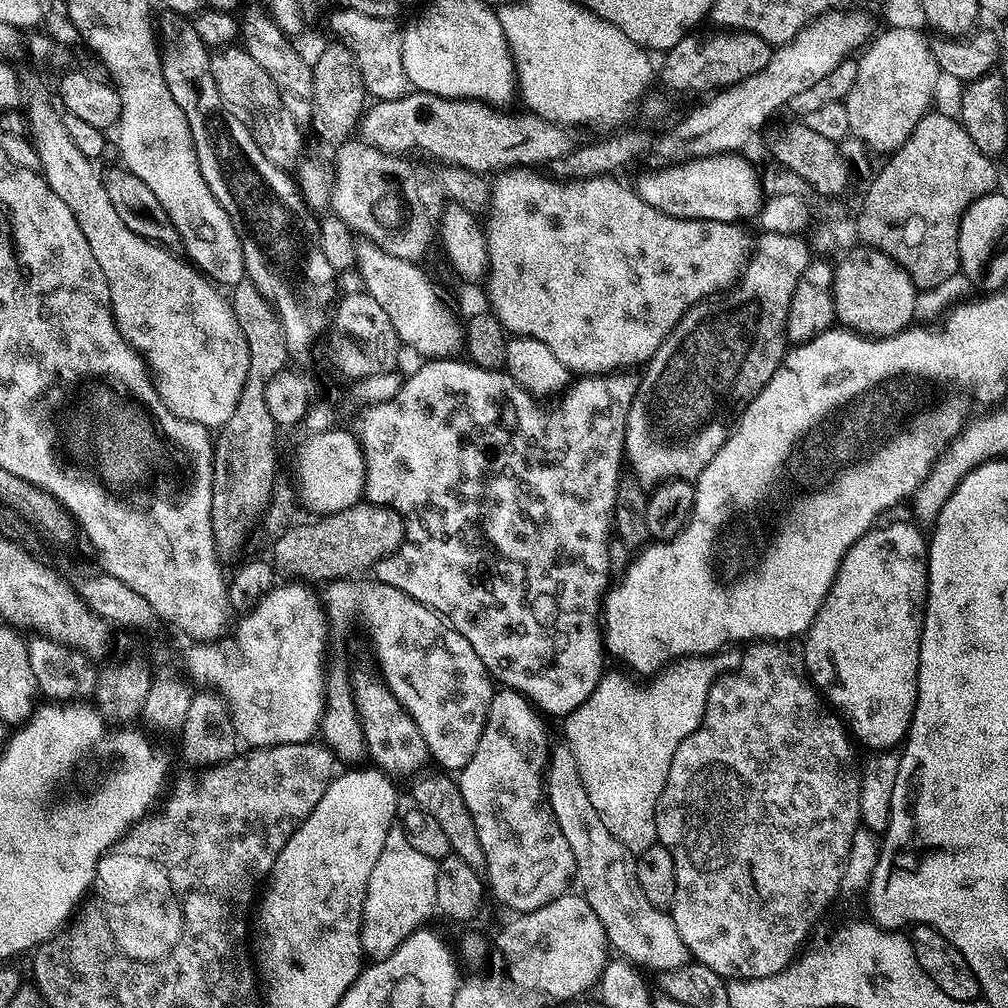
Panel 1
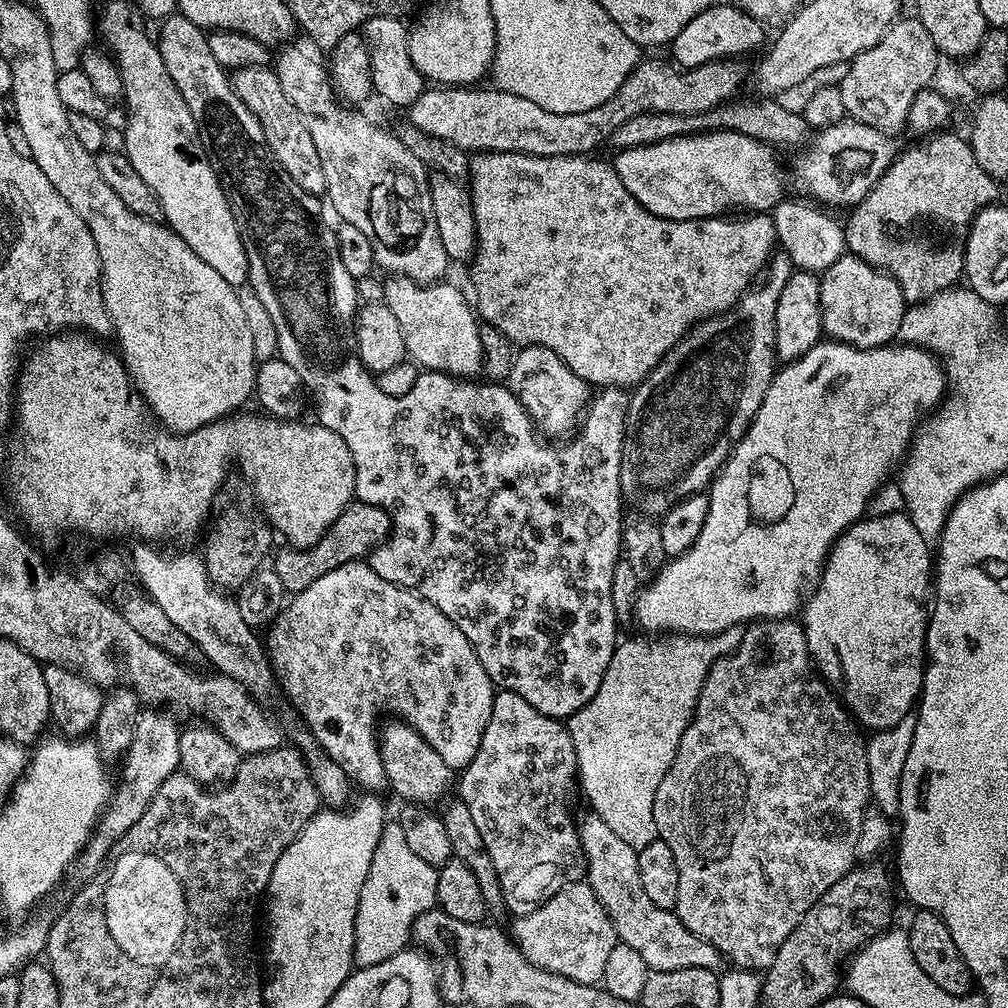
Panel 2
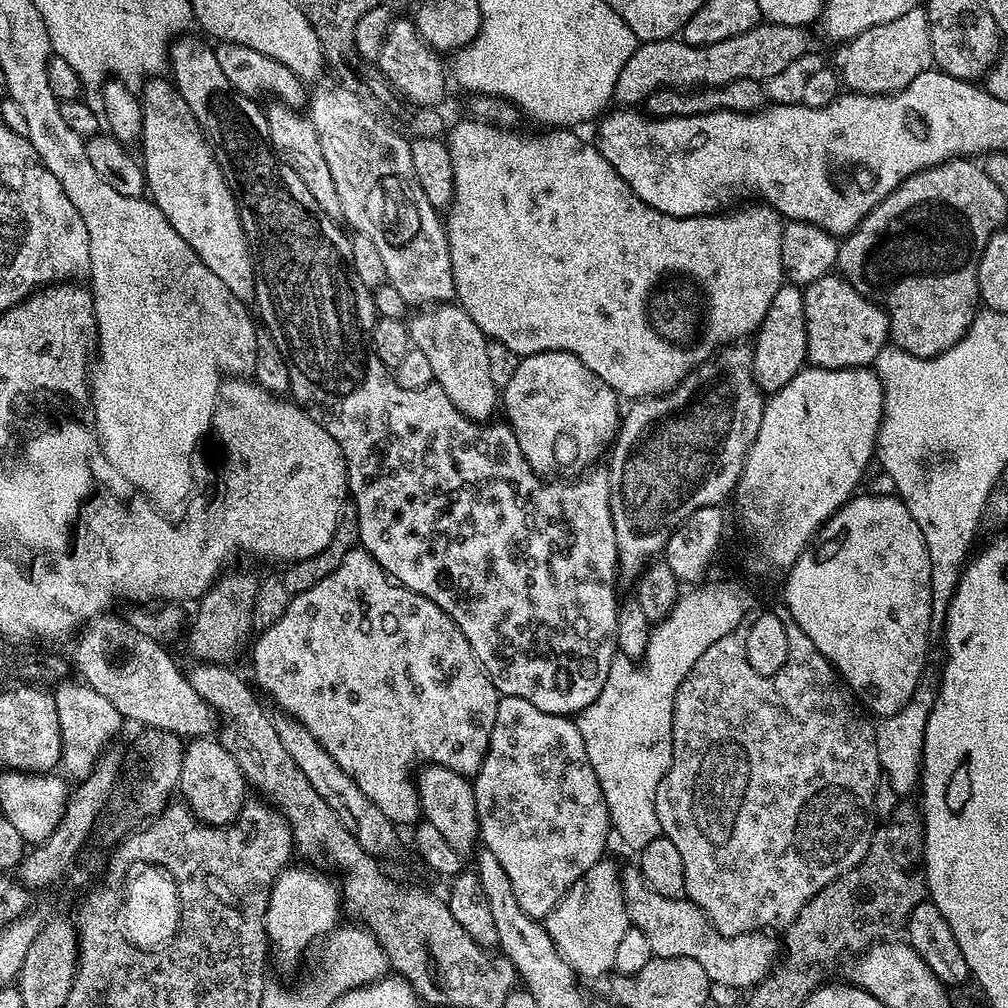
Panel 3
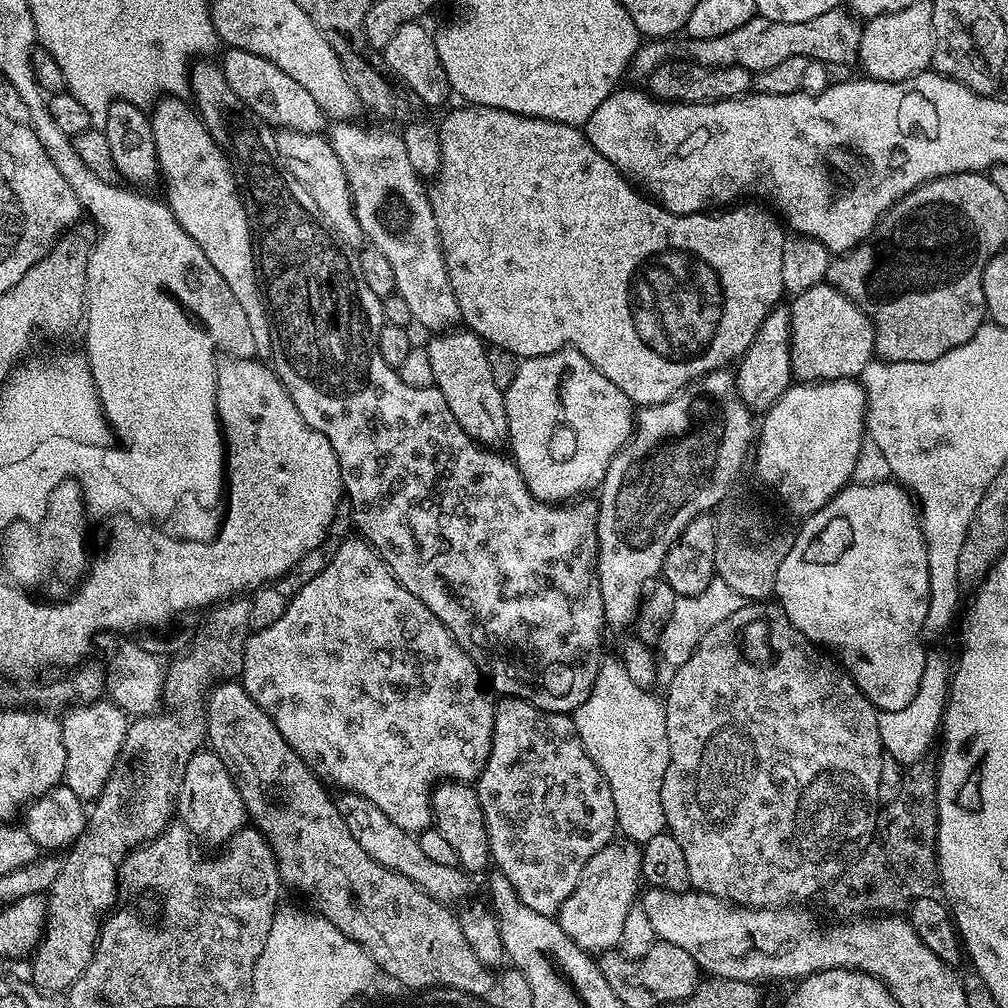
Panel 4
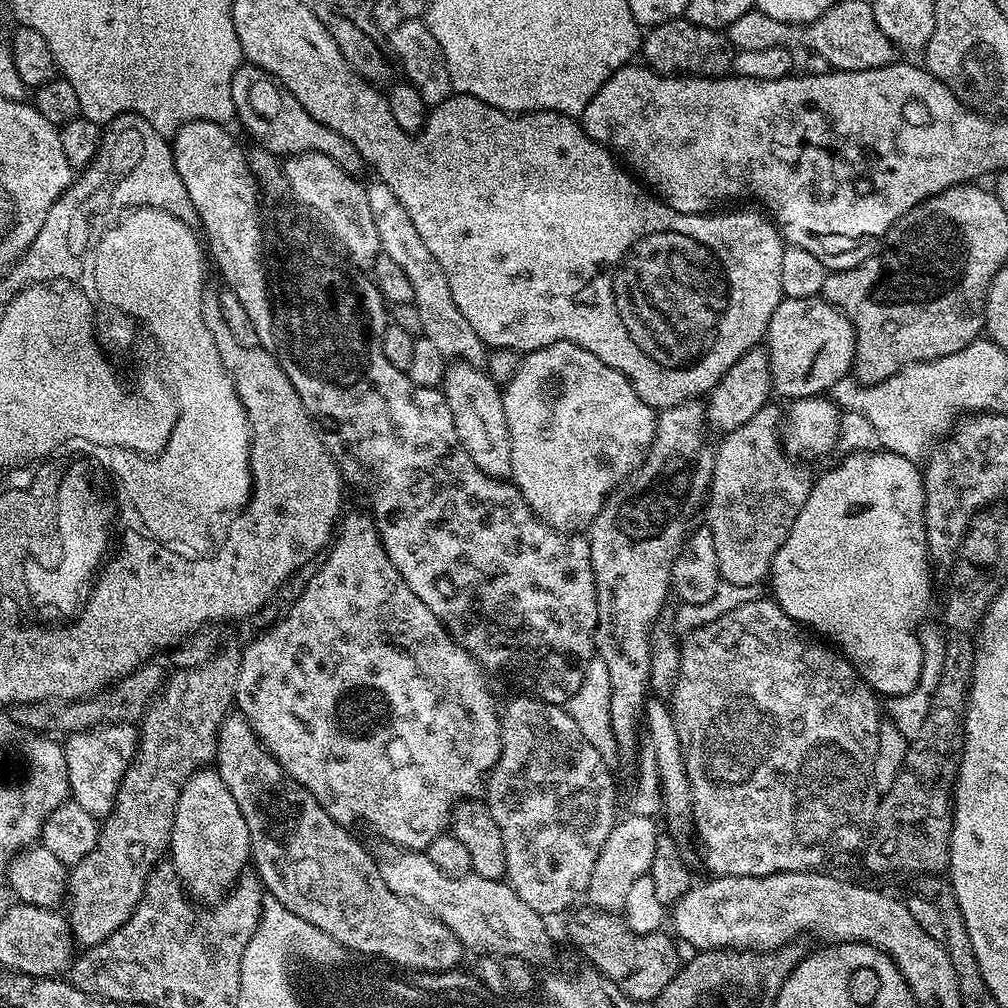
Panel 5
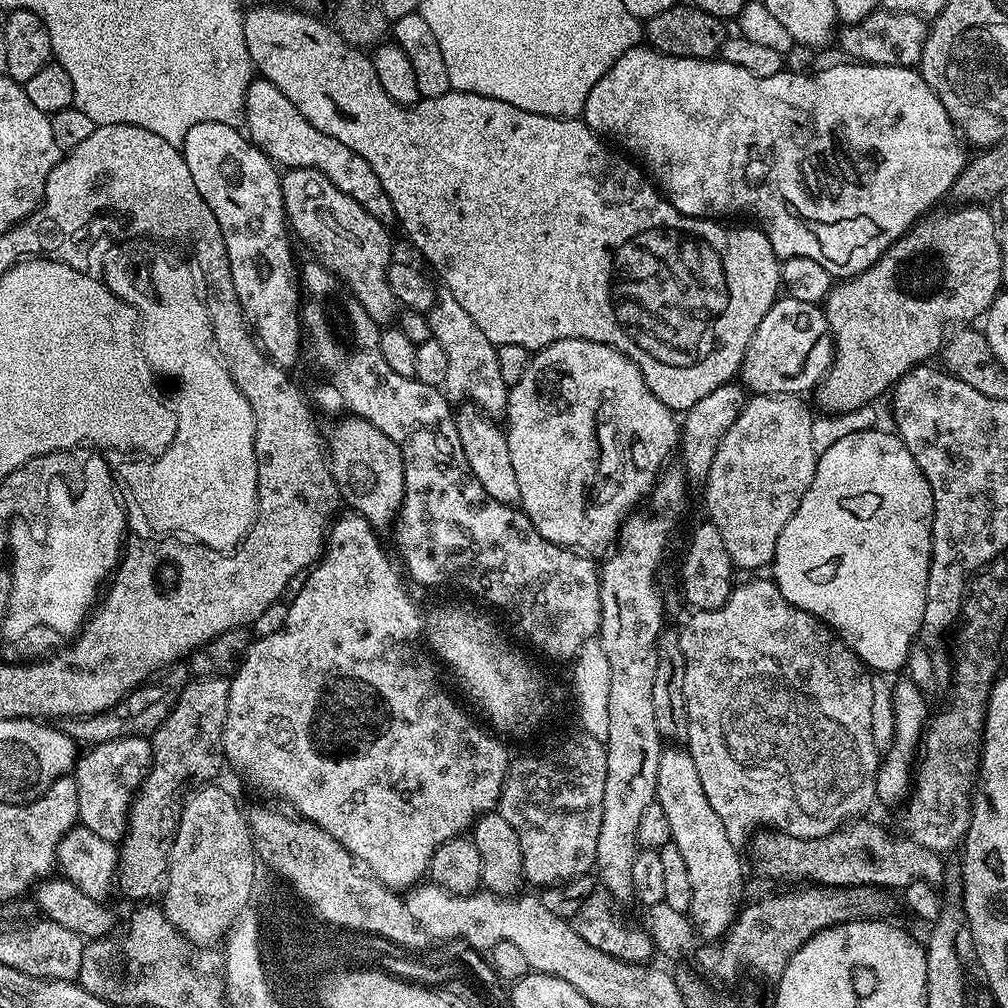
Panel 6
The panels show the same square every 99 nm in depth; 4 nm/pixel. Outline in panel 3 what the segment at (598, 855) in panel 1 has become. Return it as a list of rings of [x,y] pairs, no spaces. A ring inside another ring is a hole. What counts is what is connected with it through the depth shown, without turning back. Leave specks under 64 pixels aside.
[[[636,866],[623,870],[621,888],[629,923],[646,936],[655,957],[694,958],[694,962],[706,970],[712,984],[730,986],[734,990],[751,990],[773,971],[778,948],[772,945],[768,937],[771,935],[723,936],[691,900],[665,898],[651,891]]]

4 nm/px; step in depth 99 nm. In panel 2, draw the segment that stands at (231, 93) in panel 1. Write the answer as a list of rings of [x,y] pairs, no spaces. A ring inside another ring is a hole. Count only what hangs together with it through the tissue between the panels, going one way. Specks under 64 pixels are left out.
[[[251,64],[245,68],[237,68],[231,73],[232,89],[238,94],[238,98],[258,118],[258,126],[262,126],[264,142],[268,146],[271,159],[280,165],[302,190],[306,190],[311,196],[323,197],[328,191],[326,174],[322,170],[322,158],[318,158],[318,146],[314,146],[314,138],[310,138],[308,122],[303,114],[286,98],[282,90],[282,82],[278,82],[275,71],[271,67],[261,64]]]

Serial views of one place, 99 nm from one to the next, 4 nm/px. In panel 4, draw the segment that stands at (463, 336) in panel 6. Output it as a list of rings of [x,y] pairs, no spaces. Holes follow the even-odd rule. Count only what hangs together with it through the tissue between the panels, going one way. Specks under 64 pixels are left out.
[[[336,122],[327,133],[328,141],[334,146],[334,154],[346,172],[346,182],[350,186],[350,194],[354,202],[356,217],[365,237],[386,254],[390,266],[394,270],[395,293],[402,296],[410,306],[414,321],[424,328],[432,330],[448,330],[452,323],[460,320],[458,298],[454,298],[454,286],[450,286],[450,278],[446,270],[444,252],[440,248],[440,235],[436,219],[432,213],[432,204],[428,201],[428,192],[422,185],[421,177],[416,175],[410,166],[410,157],[406,155],[403,135],[383,132],[380,128],[363,128],[360,122]]]

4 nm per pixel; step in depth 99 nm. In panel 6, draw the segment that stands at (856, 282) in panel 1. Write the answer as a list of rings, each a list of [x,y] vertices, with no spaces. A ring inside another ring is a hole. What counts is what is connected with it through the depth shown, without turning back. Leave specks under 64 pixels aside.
[[[785,295],[776,299],[766,318],[758,322],[738,376],[743,387],[757,396],[811,393],[828,373],[833,351],[832,331],[823,307]]]

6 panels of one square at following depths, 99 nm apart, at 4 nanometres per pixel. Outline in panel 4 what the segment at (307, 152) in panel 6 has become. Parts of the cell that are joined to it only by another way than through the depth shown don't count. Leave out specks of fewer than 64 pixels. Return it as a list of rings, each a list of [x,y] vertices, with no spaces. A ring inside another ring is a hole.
[[[228,48],[225,51],[222,67],[226,82],[230,82],[230,90],[258,114],[260,120],[265,120],[276,130],[291,130],[293,132],[325,131],[326,117],[323,110],[314,102],[311,96],[299,82],[294,82],[290,74],[278,70],[274,62],[266,62],[266,58],[258,58],[258,54],[250,54],[250,50]]]

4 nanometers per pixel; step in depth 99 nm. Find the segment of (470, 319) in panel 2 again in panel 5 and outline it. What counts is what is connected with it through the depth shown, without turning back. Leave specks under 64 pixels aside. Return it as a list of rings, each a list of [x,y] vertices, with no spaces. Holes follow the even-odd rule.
[[[457,359],[444,371],[442,391],[446,406],[450,406],[450,418],[454,418],[454,430],[474,466],[488,476],[508,478],[512,475],[510,458],[510,426],[506,426],[506,410],[501,389],[483,367]]]

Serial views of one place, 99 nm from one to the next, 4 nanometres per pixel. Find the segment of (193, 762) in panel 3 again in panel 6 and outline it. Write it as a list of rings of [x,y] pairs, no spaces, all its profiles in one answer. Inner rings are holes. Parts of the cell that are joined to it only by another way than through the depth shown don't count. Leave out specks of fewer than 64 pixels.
[[[209,782],[188,793],[184,808],[180,811],[174,846],[168,859],[168,875],[162,888],[164,916],[192,946],[216,946],[216,943],[219,945],[227,937],[233,924],[241,919],[240,911],[247,906],[248,899],[252,896],[256,864],[258,868],[256,846],[252,842],[252,831],[245,809],[240,809],[239,802],[218,785],[219,783]]]

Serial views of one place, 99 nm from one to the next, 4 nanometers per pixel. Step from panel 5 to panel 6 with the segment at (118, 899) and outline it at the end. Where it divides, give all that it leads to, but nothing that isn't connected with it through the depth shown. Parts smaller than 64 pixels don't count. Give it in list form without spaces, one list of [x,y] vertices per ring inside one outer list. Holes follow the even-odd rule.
[[[200,674],[189,679],[185,684],[180,697],[177,698],[176,704],[170,710],[170,714],[162,722],[162,726],[158,726],[158,730],[152,733],[150,743],[152,745],[152,765],[148,767],[148,772],[144,775],[144,781],[140,787],[136,789],[136,795],[132,797],[132,809],[128,812],[128,831],[125,832],[123,840],[119,841],[118,853],[120,856],[120,866],[118,869],[118,892],[124,896],[129,896],[132,900],[140,900],[136,902],[144,902],[147,896],[152,896],[161,891],[162,885],[165,883],[168,875],[168,859],[170,858],[170,850],[174,846],[174,838],[176,837],[176,827],[180,821],[180,811],[184,808],[184,802],[189,792],[217,779],[216,775],[220,772],[220,767],[225,767],[224,747],[222,746],[222,730],[226,722],[226,706],[230,706],[230,680],[224,674]]]

